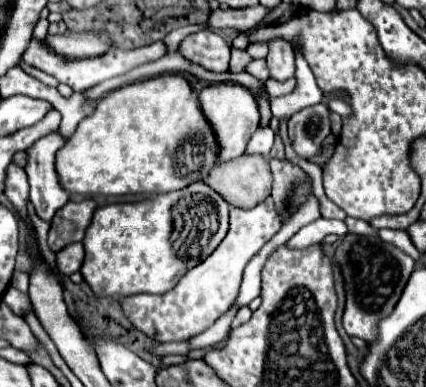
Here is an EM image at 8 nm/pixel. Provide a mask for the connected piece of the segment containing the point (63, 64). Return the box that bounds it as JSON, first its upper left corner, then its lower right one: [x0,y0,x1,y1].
[23,38,167,92]

